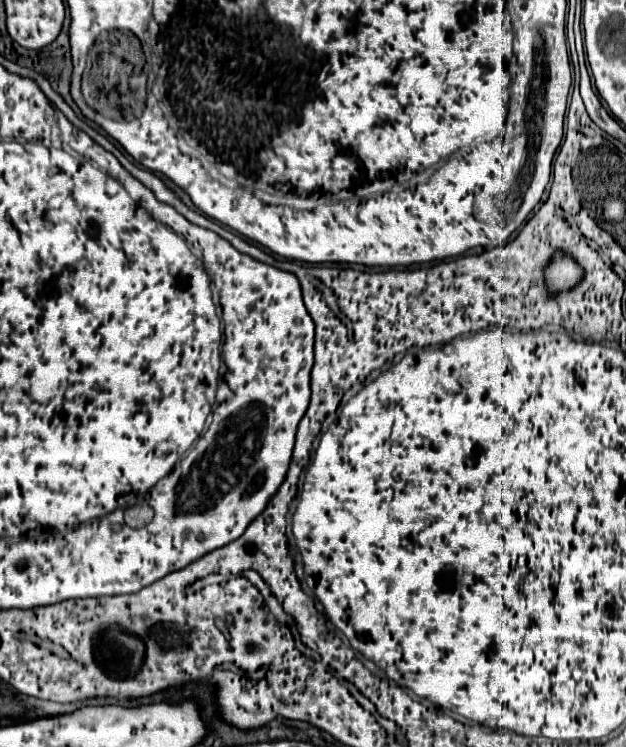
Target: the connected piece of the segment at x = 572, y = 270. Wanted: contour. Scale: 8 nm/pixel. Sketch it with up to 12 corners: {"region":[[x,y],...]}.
{"region":[[565,250],[549,260],[543,276],[547,292],[577,286],[585,270]]}

